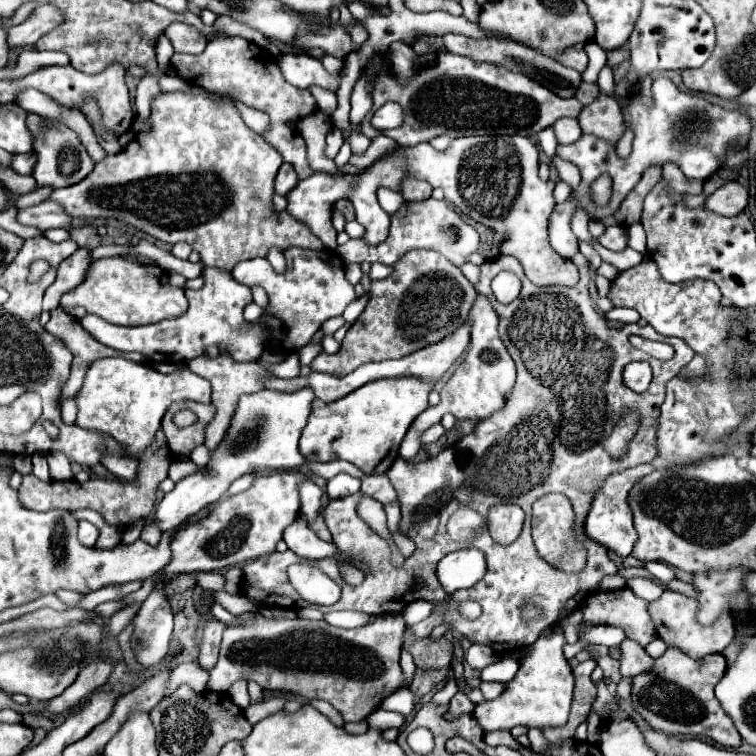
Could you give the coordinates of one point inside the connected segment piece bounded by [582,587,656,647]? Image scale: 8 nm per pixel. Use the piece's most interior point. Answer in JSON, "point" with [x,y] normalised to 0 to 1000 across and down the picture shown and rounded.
{"point":[821,804]}

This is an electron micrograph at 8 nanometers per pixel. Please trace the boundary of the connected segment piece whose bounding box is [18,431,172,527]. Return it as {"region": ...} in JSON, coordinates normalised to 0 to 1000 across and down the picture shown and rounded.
{"region":[[[209,570],[204,589],[198,591],[196,599],[188,602],[183,620],[180,620],[180,634],[177,636],[159,636],[153,631],[119,631],[114,639],[103,639],[98,634],[93,636],[53,636],[42,626],[29,634],[29,642],[24,647],[24,660],[34,673],[42,676],[66,676],[66,673],[122,673],[138,684],[143,694],[161,694],[172,697],[177,689],[185,684],[193,684],[204,676],[204,663],[206,663],[206,649],[214,634],[220,634],[222,618],[228,612],[228,602],[220,586],[220,578],[214,570]]]}

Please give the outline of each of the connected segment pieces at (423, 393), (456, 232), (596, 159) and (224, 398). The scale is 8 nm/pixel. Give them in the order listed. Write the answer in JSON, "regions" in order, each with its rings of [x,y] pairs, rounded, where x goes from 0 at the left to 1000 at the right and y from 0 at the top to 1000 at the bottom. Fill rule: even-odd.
{"regions":[[[[521,499],[484,507],[468,520],[439,530],[415,530],[407,562],[399,567],[397,597],[407,610],[455,607],[481,626],[500,626],[500,615],[511,604],[526,604],[526,589],[542,565],[542,557],[566,538],[566,522],[577,504],[556,499]]],[[[561,263],[561,266],[542,266],[534,269],[521,284],[519,284],[519,298],[516,298],[516,311],[511,319],[503,324],[489,324],[481,316],[463,316],[455,324],[444,327],[447,340],[460,351],[460,348],[508,348],[508,351],[521,351],[532,335],[540,335],[542,329],[571,329],[585,335],[595,348],[603,353],[611,353],[619,345],[619,337],[630,335],[635,327],[635,311],[627,300],[614,295],[614,290],[590,269],[590,266],[577,266],[577,263]]],[[[868,102],[862,107],[860,139],[847,131],[833,131],[833,136],[823,142],[823,152],[828,171],[841,179],[836,189],[836,202],[828,210],[815,205],[812,192],[780,176],[772,176],[757,192],[738,192],[735,197],[735,205],[759,216],[770,231],[767,245],[746,269],[735,271],[728,287],[728,324],[733,327],[733,332],[738,332],[738,337],[749,343],[757,343],[765,335],[765,316],[754,303],[754,292],[762,276],[772,276],[780,290],[791,292],[812,284],[833,250],[847,239],[849,229],[865,218],[876,221],[878,216],[892,216],[902,224],[910,239],[934,239],[942,229],[955,224],[963,208],[963,197],[981,200],[989,194],[995,176],[995,157],[989,155],[989,149],[984,149],[981,144],[958,144],[947,136],[937,136],[929,128],[905,123],[884,102]],[[796,229],[804,229],[810,234],[810,261],[802,274],[788,274],[780,266],[778,247]]],[[[291,470],[286,475],[259,472],[257,478],[251,478],[251,491],[275,501],[280,509],[280,536],[286,538],[286,549],[270,567],[270,589],[275,594],[283,594],[283,589],[288,589],[288,583],[294,581],[294,573],[299,573],[299,562],[304,560],[304,546],[310,546],[310,536],[315,533],[315,525],[347,515],[347,499],[354,496],[354,491],[349,491],[339,480],[312,480],[304,470]]]]}

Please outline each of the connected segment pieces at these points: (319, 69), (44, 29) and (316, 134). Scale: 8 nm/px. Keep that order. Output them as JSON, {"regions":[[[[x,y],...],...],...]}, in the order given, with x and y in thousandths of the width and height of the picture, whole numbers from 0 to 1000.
{"regions":[[[[378,70],[378,73],[368,73],[365,83],[370,89],[370,97],[392,115],[423,112],[429,118],[444,122],[450,114],[451,102],[434,97],[421,78]]],[[[66,4],[53,7],[42,15],[42,20],[19,36],[11,36],[11,60],[13,62],[37,62],[48,60],[48,54],[74,38],[82,30],[82,15]]],[[[415,147],[413,152],[397,157],[392,163],[397,179],[402,181],[405,192],[407,192],[407,213],[413,226],[423,226],[423,229],[434,229],[434,231],[455,231],[442,213],[429,208],[429,184],[434,179],[434,173],[439,171],[439,163],[434,160],[437,155],[426,147]]]]}

